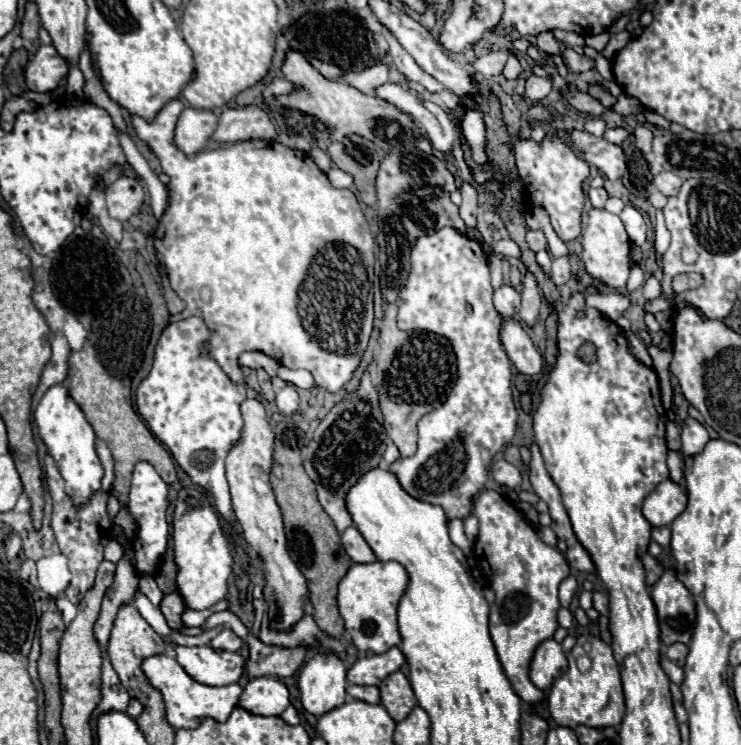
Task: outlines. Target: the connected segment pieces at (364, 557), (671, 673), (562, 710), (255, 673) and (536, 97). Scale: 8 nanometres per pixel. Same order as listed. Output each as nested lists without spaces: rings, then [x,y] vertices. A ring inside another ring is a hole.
[[[348,527],[342,533],[342,545],[354,563],[374,563],[376,561],[372,549],[368,547],[368,543],[364,541],[364,537],[360,535],[356,527]]]
[[[660,657],[660,665],[662,665],[664,673],[670,677],[670,681],[674,681],[676,685],[682,683],[682,679],[684,679],[684,671],[682,671],[676,663],[672,663],[668,657]]]
[[[580,635],[576,641],[576,647],[568,653],[566,673],[554,681],[548,693],[548,709],[552,719],[558,725],[564,725],[570,729],[576,729],[578,725],[588,725],[596,729],[602,729],[608,725],[610,727],[620,725],[625,714],[625,701],[622,683],[620,683],[620,671],[612,655],[612,647],[594,635]],[[582,655],[592,659],[592,667],[586,673],[582,673],[576,667],[576,659]]]
[[[248,637],[246,641],[250,645],[250,659],[246,661],[246,665],[248,665],[246,673],[250,677],[262,677],[262,675],[290,677],[302,665],[302,661],[310,649],[308,645],[298,645],[292,649],[264,645],[256,637]]]
[[[530,75],[526,79],[526,93],[524,97],[532,103],[540,103],[548,93],[552,91],[552,79],[542,79],[542,77],[536,77],[536,75]]]

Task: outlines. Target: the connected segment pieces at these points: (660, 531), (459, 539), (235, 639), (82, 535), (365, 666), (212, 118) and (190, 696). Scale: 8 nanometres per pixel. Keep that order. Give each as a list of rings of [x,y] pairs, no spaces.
[[[654,527],[652,529],[652,539],[662,545],[662,547],[668,547],[670,545],[670,527]]]
[[[452,519],[450,521],[450,539],[460,547],[464,549],[468,545],[468,539],[464,535],[464,527],[462,527],[462,519]]]
[[[224,627],[212,641],[210,641],[210,647],[214,649],[224,649],[224,651],[238,651],[242,647],[242,639],[228,627]]]
[[[98,439],[96,447],[98,447],[100,461],[106,469],[106,475],[104,475],[104,481],[102,481],[102,489],[92,495],[92,501],[88,505],[84,505],[84,509],[72,509],[72,503],[68,501],[68,495],[64,493],[64,479],[60,477],[52,457],[44,459],[46,485],[48,485],[48,493],[52,497],[52,529],[54,529],[54,537],[56,537],[56,543],[58,543],[60,551],[68,557],[68,565],[70,565],[70,571],[72,571],[72,583],[66,589],[66,597],[74,605],[78,605],[80,599],[84,597],[84,593],[94,587],[96,569],[104,559],[102,551],[104,551],[104,545],[108,541],[106,535],[108,535],[108,529],[112,527],[112,521],[108,519],[108,513],[106,513],[106,501],[110,497],[110,487],[112,487],[112,481],[114,481],[114,471],[112,471],[114,463],[112,463],[112,455],[110,455],[104,441]]]
[[[392,647],[382,655],[366,655],[348,669],[348,681],[354,685],[378,685],[404,663],[406,657],[398,647]]]
[[[184,109],[180,113],[180,119],[174,129],[174,145],[180,151],[200,151],[208,137],[212,135],[212,129],[216,127],[216,115],[212,111],[200,111],[200,109]]]
[[[160,653],[160,655],[152,655],[146,657],[142,661],[142,671],[148,679],[148,683],[158,689],[164,697],[166,703],[166,719],[174,729],[194,729],[200,719],[204,717],[214,717],[218,721],[226,721],[232,713],[232,709],[238,705],[242,687],[238,683],[226,685],[226,687],[210,687],[210,685],[202,685],[198,681],[194,681],[184,669],[182,665],[176,661],[176,657],[172,653]]]

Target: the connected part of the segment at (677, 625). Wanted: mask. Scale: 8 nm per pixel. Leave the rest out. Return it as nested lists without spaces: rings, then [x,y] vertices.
[[[666,571],[652,587],[650,595],[656,605],[662,643],[688,643],[696,617],[694,601],[690,591],[676,579],[674,571]]]

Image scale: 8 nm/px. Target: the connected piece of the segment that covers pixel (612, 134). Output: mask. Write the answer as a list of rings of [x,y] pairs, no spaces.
[[[606,129],[606,133],[604,133],[604,139],[614,145],[620,145],[626,137],[628,137],[626,129]]]

